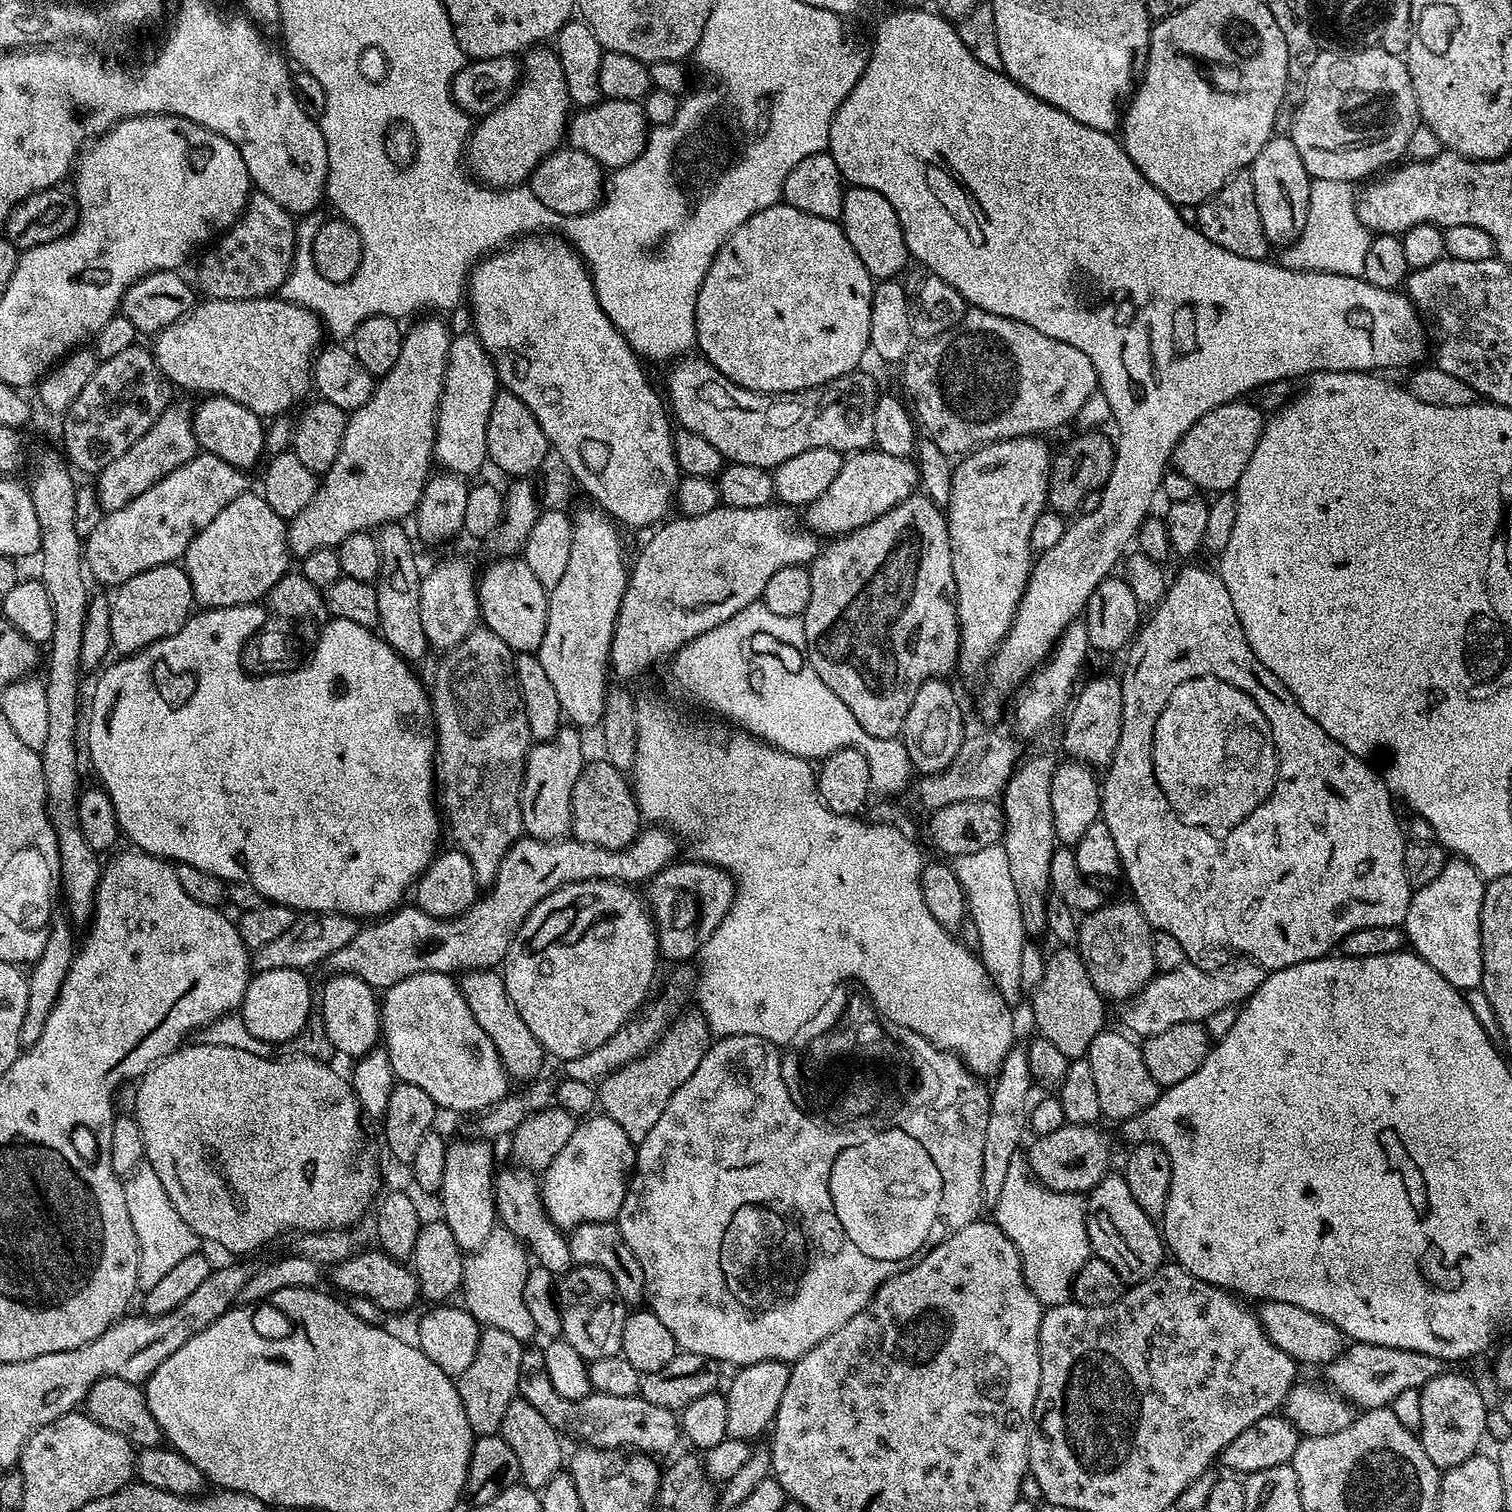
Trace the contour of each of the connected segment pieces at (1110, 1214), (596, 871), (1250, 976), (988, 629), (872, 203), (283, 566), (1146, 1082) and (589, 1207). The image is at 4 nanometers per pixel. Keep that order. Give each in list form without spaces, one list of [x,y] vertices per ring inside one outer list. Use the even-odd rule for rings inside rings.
[[[1106,1174],[1088,1193],[1086,1193],[1086,1226],[1088,1240],[1092,1244],[1095,1256],[1110,1262],[1118,1270],[1125,1285],[1131,1286],[1160,1269],[1166,1260],[1166,1245],[1162,1232],[1154,1225],[1153,1217],[1148,1216],[1134,1202],[1134,1194],[1130,1194],[1130,1186],[1126,1186],[1123,1175]]]
[[[648,826],[641,830],[636,835],[636,840],[632,844],[627,844],[625,848],[603,848],[602,846],[594,846],[590,842],[582,842],[575,838],[565,838],[563,840],[533,840],[531,838],[521,838],[516,841],[516,844],[506,854],[506,858],[502,862],[500,872],[494,878],[494,882],[487,889],[488,892],[481,895],[476,901],[468,907],[467,912],[463,912],[460,916],[453,916],[451,920],[439,920],[430,914],[426,914],[423,910],[415,906],[401,906],[391,914],[377,919],[369,928],[361,927],[355,934],[354,938],[350,938],[350,942],[346,942],[346,946],[342,946],[342,950],[334,950],[334,954],[330,954],[326,959],[326,967],[329,968],[329,973],[339,974],[341,976],[357,976],[368,983],[373,990],[383,990],[394,986],[394,982],[398,982],[402,978],[410,978],[410,974],[422,974],[423,972],[446,972],[449,974],[459,973],[461,970],[492,970],[497,966],[503,965],[504,960],[508,956],[510,946],[514,942],[514,938],[518,934],[518,930],[522,926],[522,922],[526,922],[526,918],[530,914],[530,910],[534,910],[534,906],[538,906],[538,902],[542,902],[542,898],[546,898],[550,894],[554,894],[559,888],[563,888],[565,884],[577,884],[583,880],[614,880],[625,886],[636,886],[641,882],[646,882],[651,879],[651,876],[658,874],[663,868],[668,867],[677,859],[676,848],[673,837],[669,835],[665,829],[659,826]]]
[[[1188,962],[1178,970],[1153,976],[1152,981],[1137,996],[1127,1001],[1123,1027],[1133,1037],[1147,1038],[1162,1034],[1162,1030],[1170,1030],[1170,1026],[1203,1022],[1218,1010],[1239,1005],[1252,996],[1258,986],[1262,986],[1266,975],[1265,969],[1255,962],[1240,963],[1244,964],[1207,972],[1204,968],[1196,968],[1200,966],[1195,963]]]
[[[1039,435],[1034,436],[1015,436],[1009,440],[995,440],[993,444],[982,444],[978,448],[973,448],[971,452],[963,457],[964,460],[952,469],[952,485],[950,486],[950,498],[946,507],[948,518],[948,537],[950,538],[950,554],[953,555],[953,574],[956,583],[956,602],[957,602],[957,622],[960,624],[960,652],[958,672],[964,676],[976,676],[980,671],[985,671],[986,665],[996,655],[997,648],[1008,635],[1012,619],[1016,613],[1016,606],[1019,604],[1024,587],[1028,584],[1028,575],[1032,573],[1034,563],[1034,553],[1032,550],[1032,531],[1034,522],[1049,507],[1048,502],[1048,477],[1052,475],[1053,453],[1048,453],[1047,439]]]
[[[849,187],[844,193],[839,223],[850,246],[854,246],[854,254],[862,258],[862,266],[866,266],[873,281],[899,277],[901,275],[899,272],[903,273],[909,267],[907,266],[910,264],[908,247],[906,238],[902,234],[902,226],[898,222],[898,214],[894,214],[894,206],[890,206],[890,202],[886,202],[886,198],[878,194],[878,190]]]
[[[245,490],[230,506],[210,522],[190,542],[182,557],[182,567],[192,583],[192,595],[201,609],[229,608],[239,604],[254,604],[263,601],[269,590],[289,571],[288,529],[285,517],[274,514],[259,491]]]
[[[1105,1030],[1098,1033],[1094,1042],[1090,1042],[1090,1050],[1086,1057],[1090,1062],[1090,1070],[1094,1070],[1098,1106],[1105,1121],[1108,1119],[1126,1122],[1142,1114],[1160,1097],[1162,1091],[1160,1085],[1154,1082],[1154,1078],[1150,1078],[1150,1070],[1146,1070],[1141,1045],[1131,1035],[1120,1032]]]
[[[592,1114],[583,1122],[577,1123],[576,1129],[570,1136],[552,1163],[548,1165],[542,1176],[540,1198],[544,1202],[544,1211],[548,1219],[561,1230],[571,1230],[586,1222],[615,1221],[622,1210],[624,1195],[628,1189],[628,1181],[636,1166],[636,1148],[632,1139],[614,1122],[603,1114]]]

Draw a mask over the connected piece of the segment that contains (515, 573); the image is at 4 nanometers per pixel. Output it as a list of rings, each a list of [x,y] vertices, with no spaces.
[[[500,558],[485,570],[478,580],[480,615],[483,625],[489,628],[502,642],[506,642],[513,653],[539,653],[542,638],[546,634],[549,593],[534,578],[530,566],[523,558]]]

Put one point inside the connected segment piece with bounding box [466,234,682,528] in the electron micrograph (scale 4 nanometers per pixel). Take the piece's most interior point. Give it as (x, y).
(537, 314)

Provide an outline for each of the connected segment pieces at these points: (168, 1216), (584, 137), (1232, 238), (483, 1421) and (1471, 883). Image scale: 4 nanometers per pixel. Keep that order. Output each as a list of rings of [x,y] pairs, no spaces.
[[[146,1162],[123,1181],[126,1194],[126,1210],[130,1210],[130,1223],[134,1225],[134,1234],[138,1238],[138,1282],[137,1289],[147,1290],[158,1286],[158,1281],[167,1274],[182,1258],[190,1258],[190,1254],[198,1251],[198,1237],[186,1222],[182,1222],[182,1214],[174,1210],[174,1202],[170,1202],[170,1194],[162,1187],[158,1174]]]
[[[601,99],[593,108],[579,109],[569,119],[566,140],[573,148],[581,148],[605,170],[624,168],[644,153],[650,125],[643,103],[635,100]]]
[[[1251,171],[1235,172],[1210,199],[1198,205],[1198,222],[1196,227],[1214,246],[1222,246],[1222,250],[1230,250],[1230,254],[1238,254],[1238,258],[1251,260],[1268,260],[1270,245],[1262,217],[1258,215],[1258,201],[1254,198],[1254,178]]]
[[[485,1327],[480,1334],[478,1354],[474,1362],[456,1380],[456,1389],[462,1398],[466,1418],[477,1437],[497,1435],[502,1418],[510,1402],[517,1399],[520,1390],[520,1371],[525,1345],[504,1330]]]
[[[1463,858],[1449,859],[1434,881],[1413,891],[1402,925],[1413,951],[1463,992],[1477,989],[1483,973],[1481,906],[1484,886],[1483,876],[1471,863]]]

